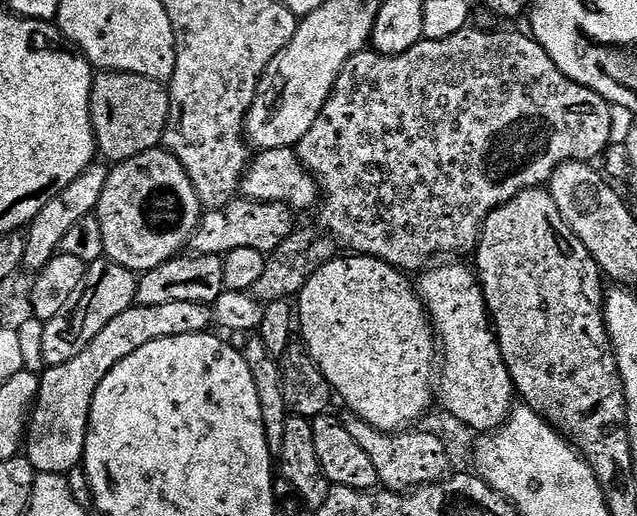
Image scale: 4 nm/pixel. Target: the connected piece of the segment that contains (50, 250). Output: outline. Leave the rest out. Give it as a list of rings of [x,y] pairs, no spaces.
[[[99,164],[88,166],[86,172],[78,176],[78,180],[66,184],[66,188],[62,188],[62,192],[58,192],[58,196],[54,196],[54,200],[50,200],[50,204],[46,204],[46,208],[42,208],[42,212],[38,212],[38,216],[34,216],[34,220],[28,223],[24,234],[26,256],[23,269],[29,270],[29,275],[35,276],[42,268],[46,268],[46,264],[50,264],[52,257],[58,253],[62,236],[66,236],[66,232],[70,232],[70,228],[74,228],[74,224],[82,220],[82,216],[93,213],[99,206],[110,173],[109,167],[104,166]]]

